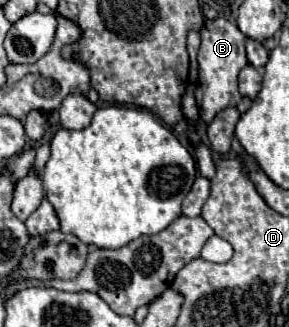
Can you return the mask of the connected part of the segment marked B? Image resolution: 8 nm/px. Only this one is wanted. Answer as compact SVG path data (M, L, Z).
M223 17L205 21L205 25L201 29L199 85L195 91L195 99L197 99L199 113L207 125L213 121L213 117L219 111L223 111L227 107L237 107L241 101L241 93L237 89L237 75L247 65L245 41L247 41L247 37L239 31L239 27Z

